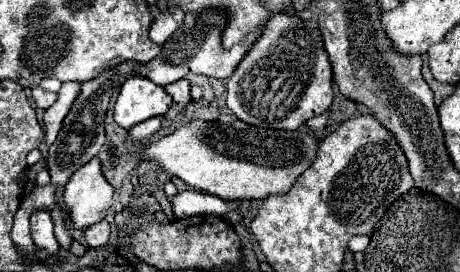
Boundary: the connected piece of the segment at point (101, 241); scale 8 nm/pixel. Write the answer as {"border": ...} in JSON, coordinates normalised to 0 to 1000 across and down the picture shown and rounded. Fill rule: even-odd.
{"border":[[[222,809],[196,838],[183,846],[183,875],[187,875],[187,897],[191,912],[217,912],[217,904],[230,904],[235,897],[235,875],[243,860],[243,831],[235,809]]]}

